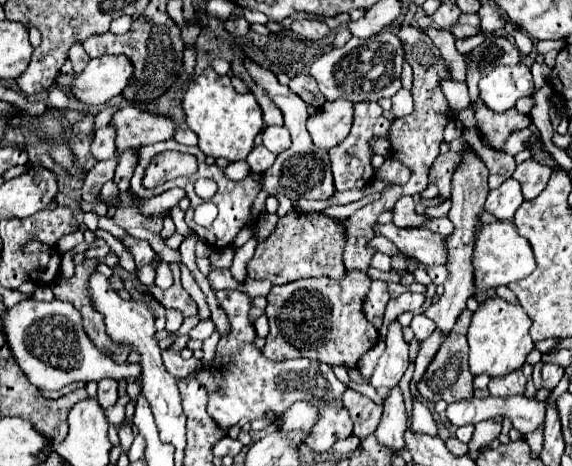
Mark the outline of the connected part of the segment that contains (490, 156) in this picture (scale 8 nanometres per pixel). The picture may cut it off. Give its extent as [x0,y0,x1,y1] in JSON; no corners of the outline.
[465,127,515,187]

